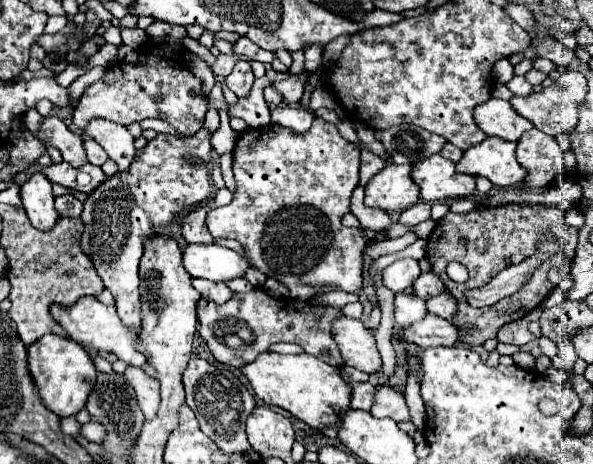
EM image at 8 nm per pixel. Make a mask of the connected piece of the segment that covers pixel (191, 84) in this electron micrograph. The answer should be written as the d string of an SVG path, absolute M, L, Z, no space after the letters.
M154 20L146 28L146 36L148 40L138 50L140 64L114 62L100 80L84 90L72 116L72 122L78 128L84 128L92 118L106 118L122 122L124 126L144 118L166 118L184 136L194 136L202 128L208 98L202 92L202 80L192 74L186 62L186 30L182 26L170 26L168 22Z

